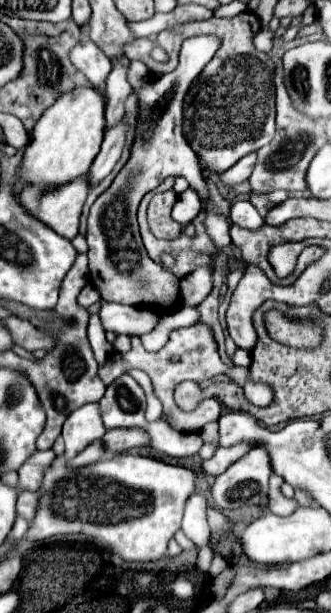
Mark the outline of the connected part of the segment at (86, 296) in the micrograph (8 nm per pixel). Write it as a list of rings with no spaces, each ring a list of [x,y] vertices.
[[[85,285],[83,287],[83,291],[79,293],[79,299],[77,299],[77,303],[81,305],[81,307],[89,307],[89,305],[93,305],[93,303],[97,303],[99,301],[99,291],[93,287],[93,285]]]

